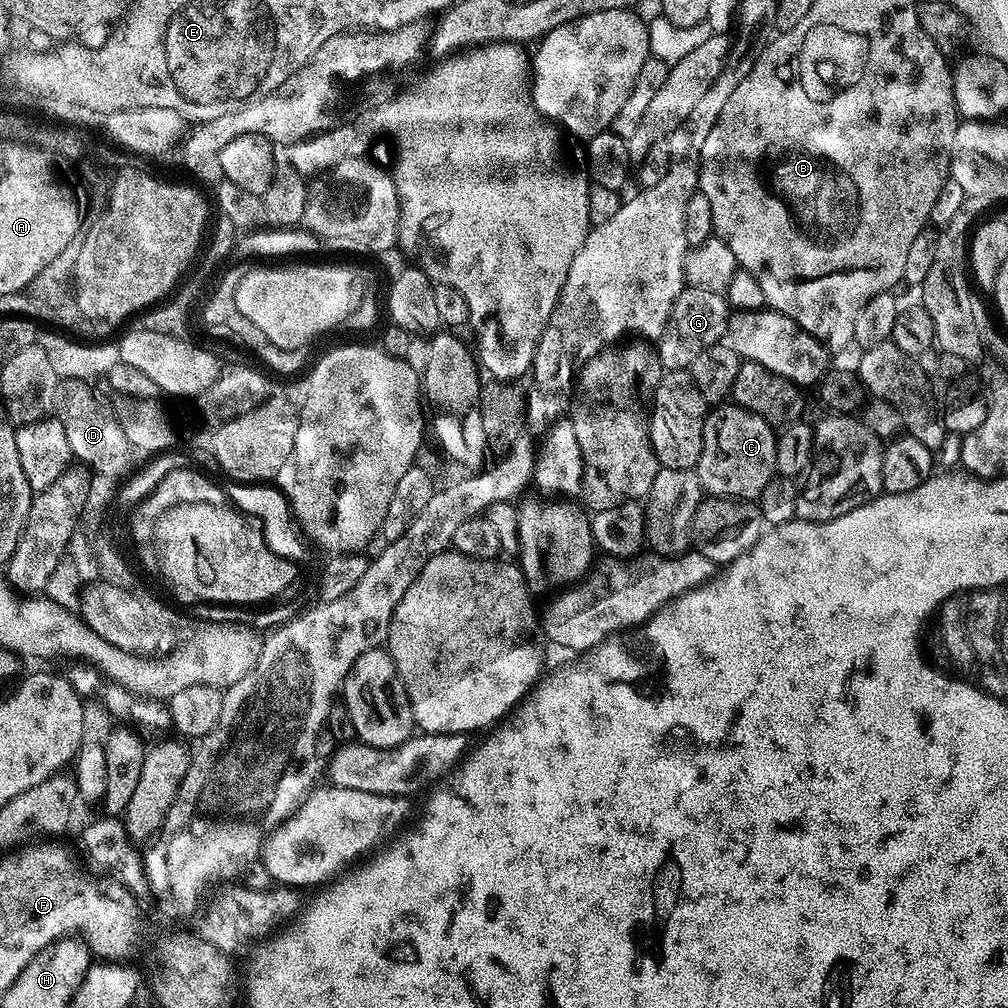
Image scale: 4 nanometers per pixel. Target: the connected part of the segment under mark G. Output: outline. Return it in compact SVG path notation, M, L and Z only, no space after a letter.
M685 287L672 311L672 317L658 344L660 363L668 370L688 370L704 350L710 350L728 336L730 305L721 293Z

